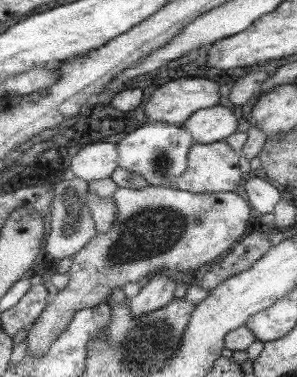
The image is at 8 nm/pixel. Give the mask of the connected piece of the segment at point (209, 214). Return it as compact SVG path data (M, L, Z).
M149 186L139 190L118 188L112 199L119 212L112 230L100 233L73 256L69 285L54 297L28 332L27 355L50 353L53 343L68 330L77 312L102 305L117 287L162 273L180 275L217 261L243 235L251 215L249 203L235 192L192 193L167 186Z

